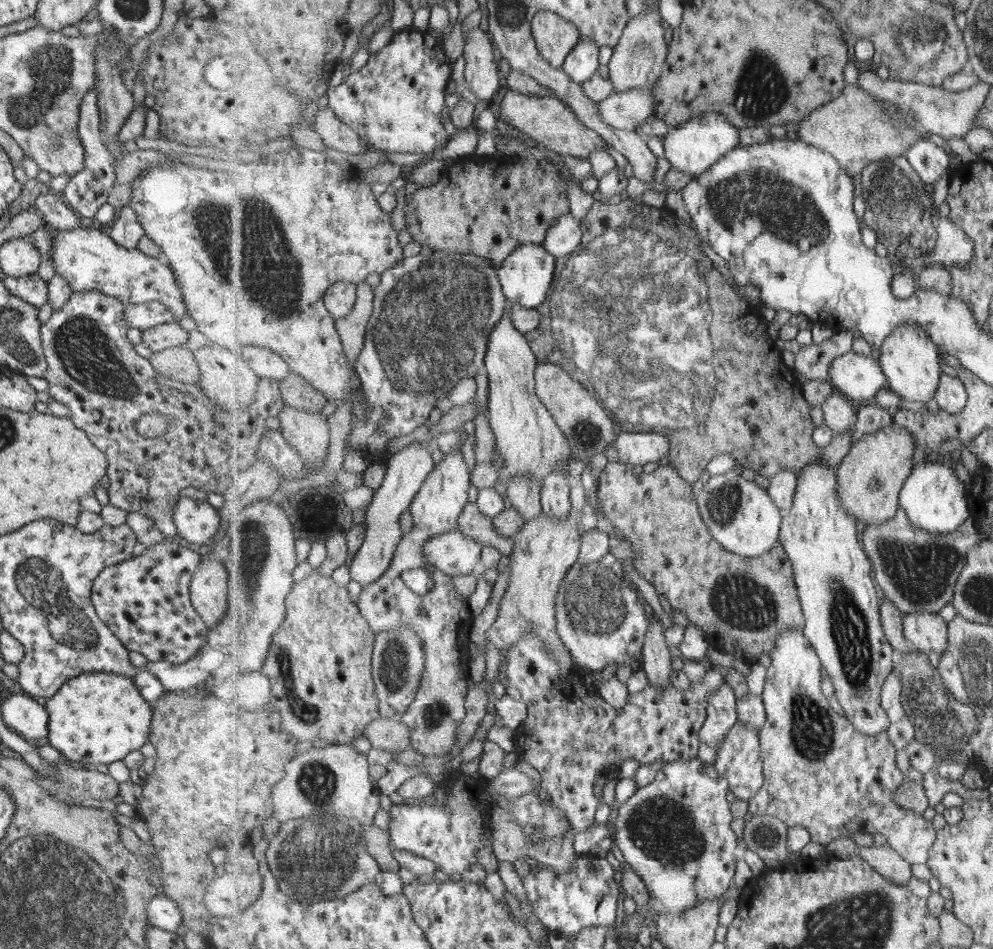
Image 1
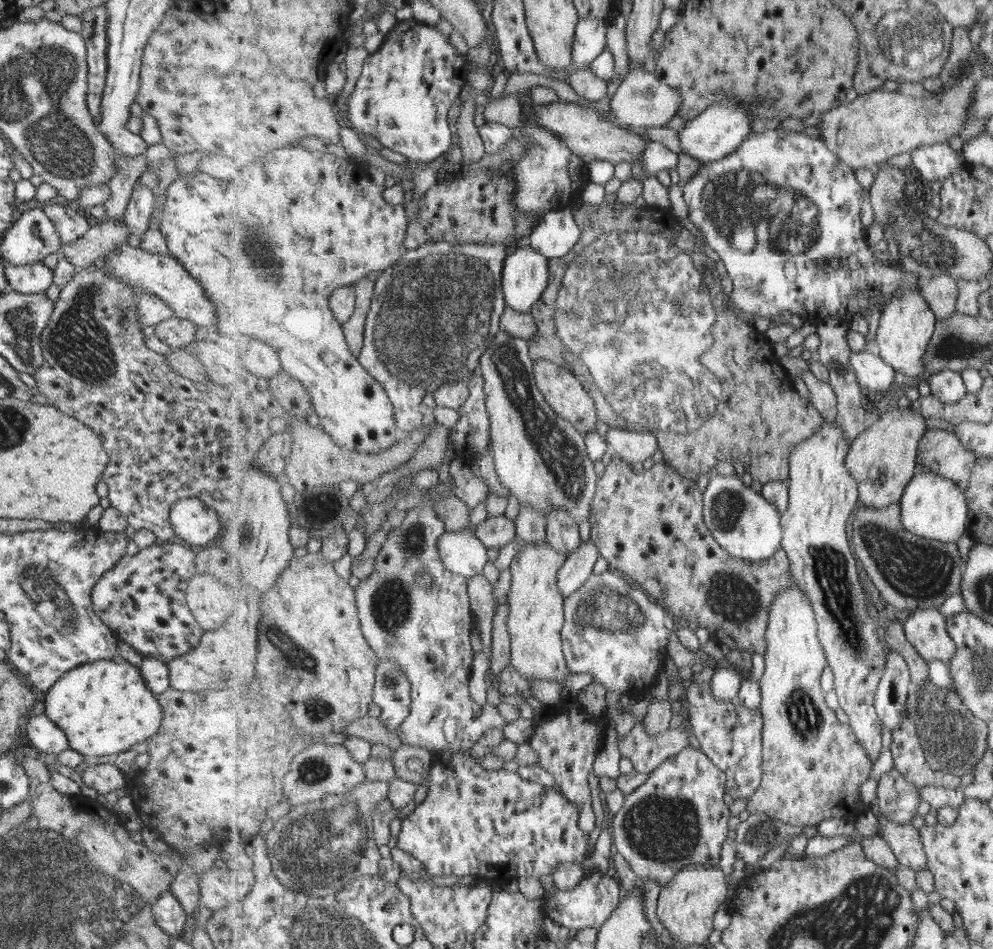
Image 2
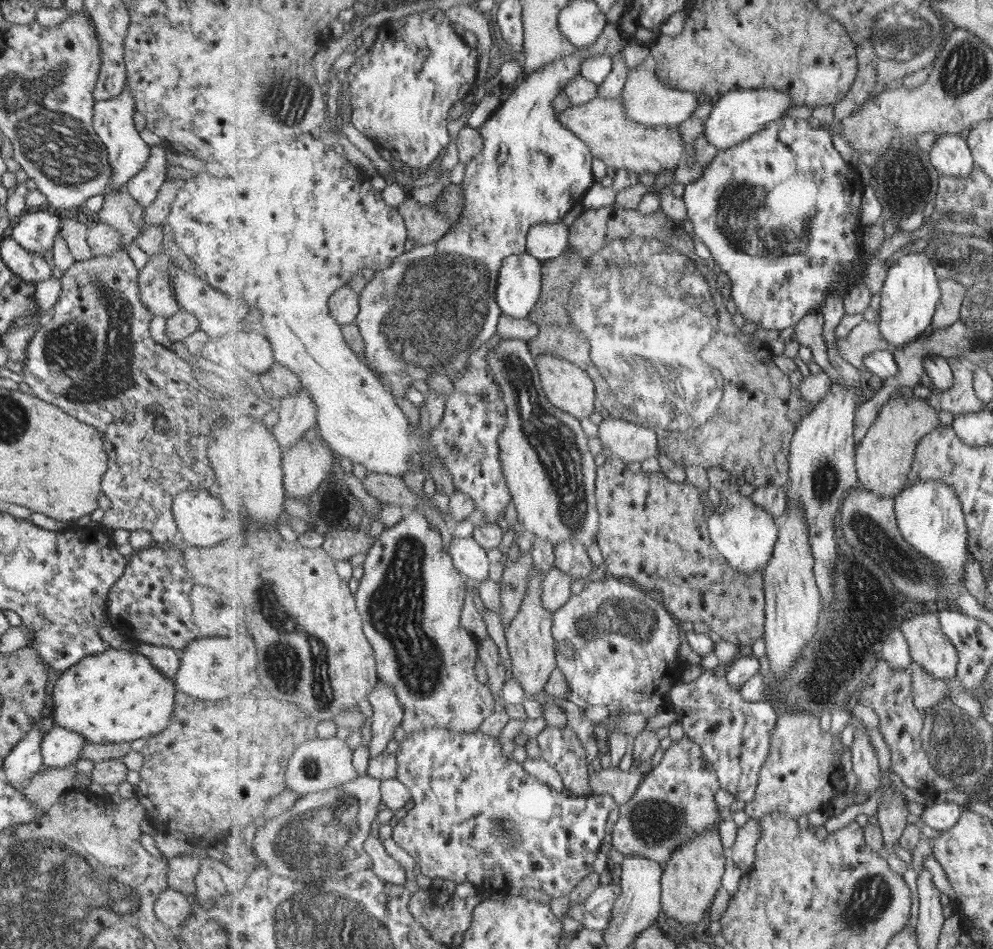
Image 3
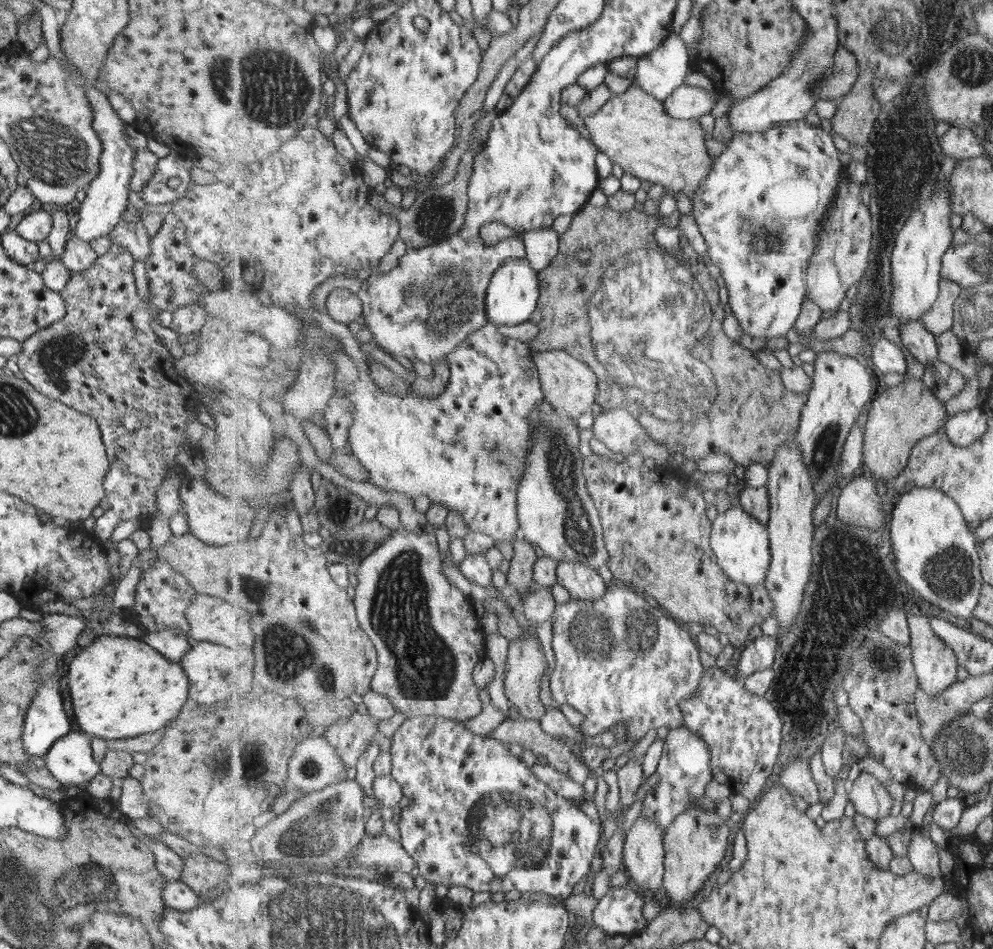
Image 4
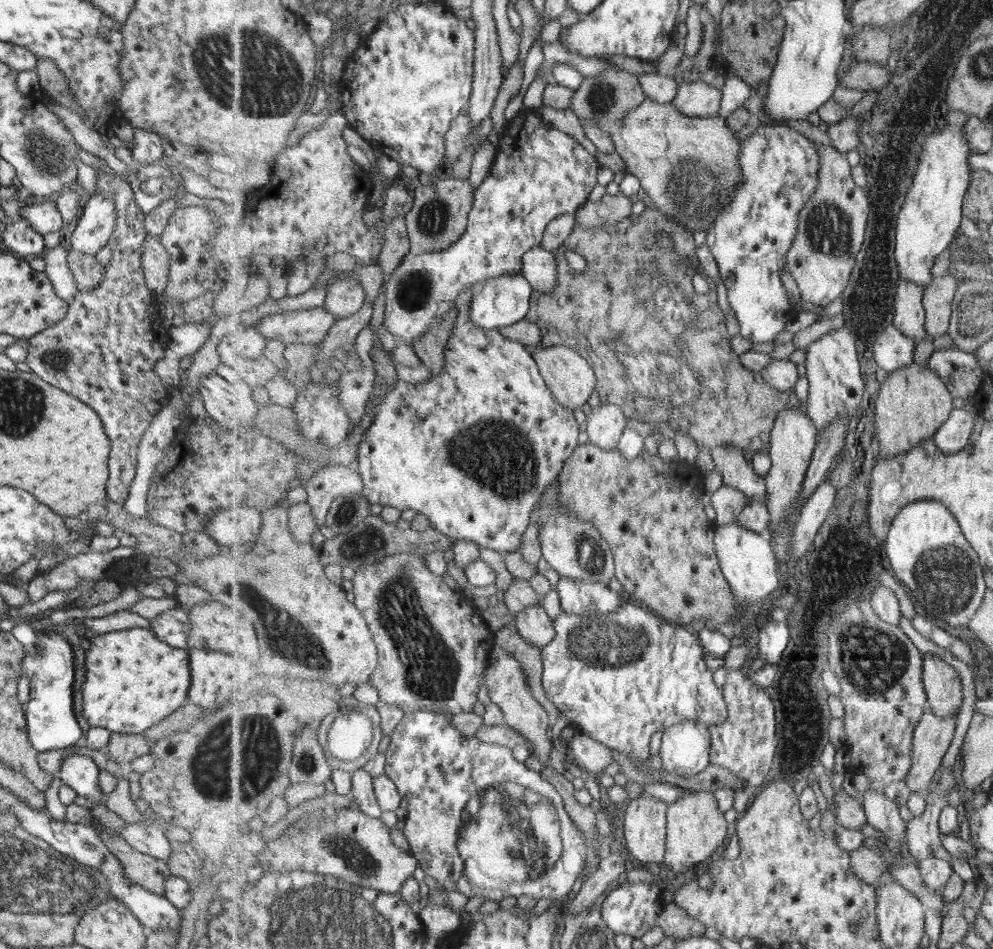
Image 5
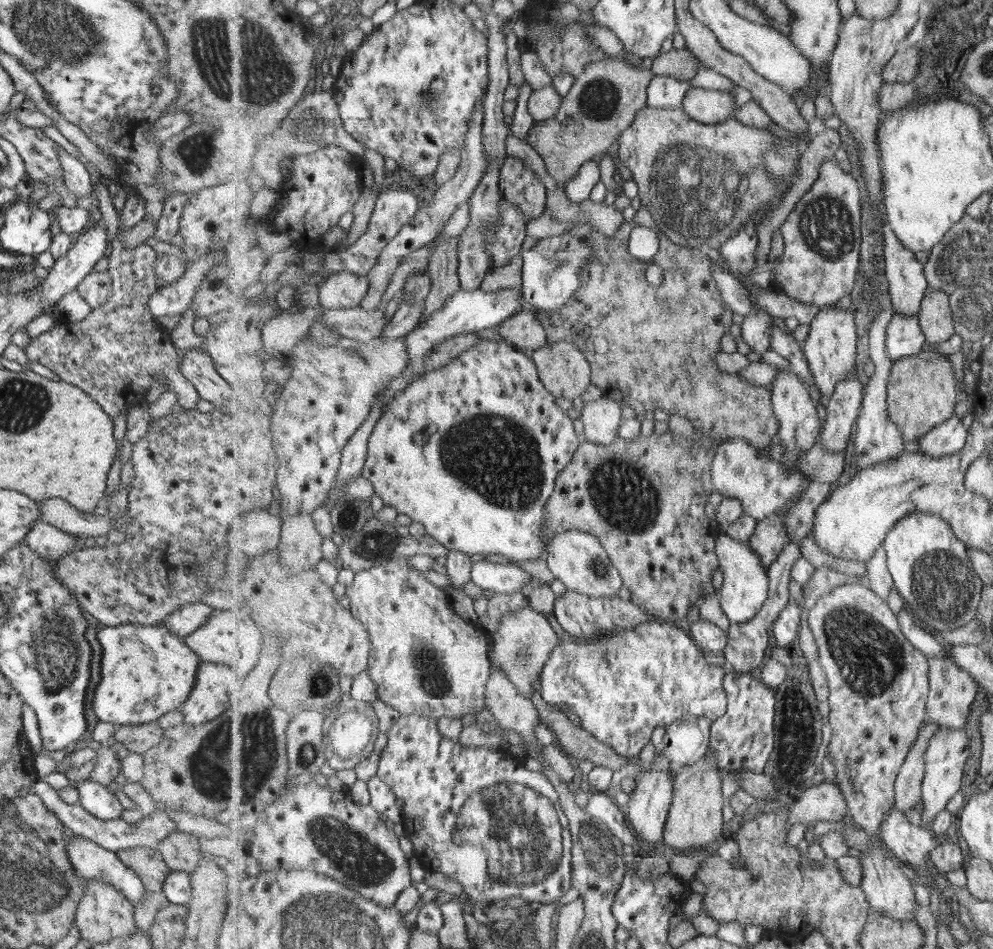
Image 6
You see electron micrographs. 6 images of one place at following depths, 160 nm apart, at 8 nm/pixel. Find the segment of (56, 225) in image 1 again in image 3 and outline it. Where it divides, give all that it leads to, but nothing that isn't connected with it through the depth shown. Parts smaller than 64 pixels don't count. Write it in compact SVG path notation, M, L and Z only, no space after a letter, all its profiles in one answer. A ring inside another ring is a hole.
M56 211L54 214L58 217L60 235L74 260L84 261L93 257L85 243L85 226L73 217L67 217L67 212Z

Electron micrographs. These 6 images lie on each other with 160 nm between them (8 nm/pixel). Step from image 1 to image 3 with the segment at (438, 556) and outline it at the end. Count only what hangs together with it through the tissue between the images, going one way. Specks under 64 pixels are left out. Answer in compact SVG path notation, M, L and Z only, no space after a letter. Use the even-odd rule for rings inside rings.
M452 538L448 553L454 559L454 565L460 573L478 584L487 580L489 576L487 549L483 548L475 538Z

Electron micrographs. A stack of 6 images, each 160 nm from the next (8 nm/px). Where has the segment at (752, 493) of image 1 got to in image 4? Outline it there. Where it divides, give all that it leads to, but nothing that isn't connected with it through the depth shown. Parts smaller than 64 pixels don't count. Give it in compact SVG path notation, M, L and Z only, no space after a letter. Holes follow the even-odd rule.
M728 486L729 494L739 495L739 503L735 503L729 510L715 513L713 521L714 530L711 534L711 546L717 555L722 569L738 583L746 585L765 585L764 582L772 563L772 550L770 547L770 531L768 526L751 516L740 502L740 493L734 487Z

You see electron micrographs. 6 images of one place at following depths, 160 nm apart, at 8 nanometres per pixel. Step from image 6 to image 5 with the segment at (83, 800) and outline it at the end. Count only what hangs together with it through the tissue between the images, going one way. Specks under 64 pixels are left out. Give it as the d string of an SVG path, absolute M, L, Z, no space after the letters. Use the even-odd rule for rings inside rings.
M77 751L65 753L58 771L61 783L74 790L76 796L91 799L95 806L104 805L106 795L98 787L100 771L90 757Z

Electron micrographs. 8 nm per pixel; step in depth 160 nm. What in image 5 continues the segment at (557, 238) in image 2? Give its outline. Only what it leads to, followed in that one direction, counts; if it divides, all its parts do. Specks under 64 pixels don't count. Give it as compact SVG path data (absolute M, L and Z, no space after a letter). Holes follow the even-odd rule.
M541 245L525 254L519 272L532 284L535 293L552 293L558 287L558 260L553 251Z

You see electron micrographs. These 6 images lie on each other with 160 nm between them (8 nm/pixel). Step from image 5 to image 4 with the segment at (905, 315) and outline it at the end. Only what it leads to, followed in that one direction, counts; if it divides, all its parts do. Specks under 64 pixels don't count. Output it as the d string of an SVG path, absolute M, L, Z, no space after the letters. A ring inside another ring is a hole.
M922 319L899 323L899 332L903 345L923 365L939 359L937 336L927 330Z

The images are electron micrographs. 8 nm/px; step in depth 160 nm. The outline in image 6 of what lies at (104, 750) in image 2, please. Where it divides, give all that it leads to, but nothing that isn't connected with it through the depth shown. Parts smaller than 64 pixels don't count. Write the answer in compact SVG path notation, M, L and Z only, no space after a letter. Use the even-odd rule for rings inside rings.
M127 623L107 626L96 631L92 637L96 638L101 646L101 666L99 666L101 680L95 686L91 702L97 720L111 722L115 726L150 723L166 712L179 708L191 692L200 660L197 660L193 651L180 641L179 636L171 634L170 630L161 624Z

